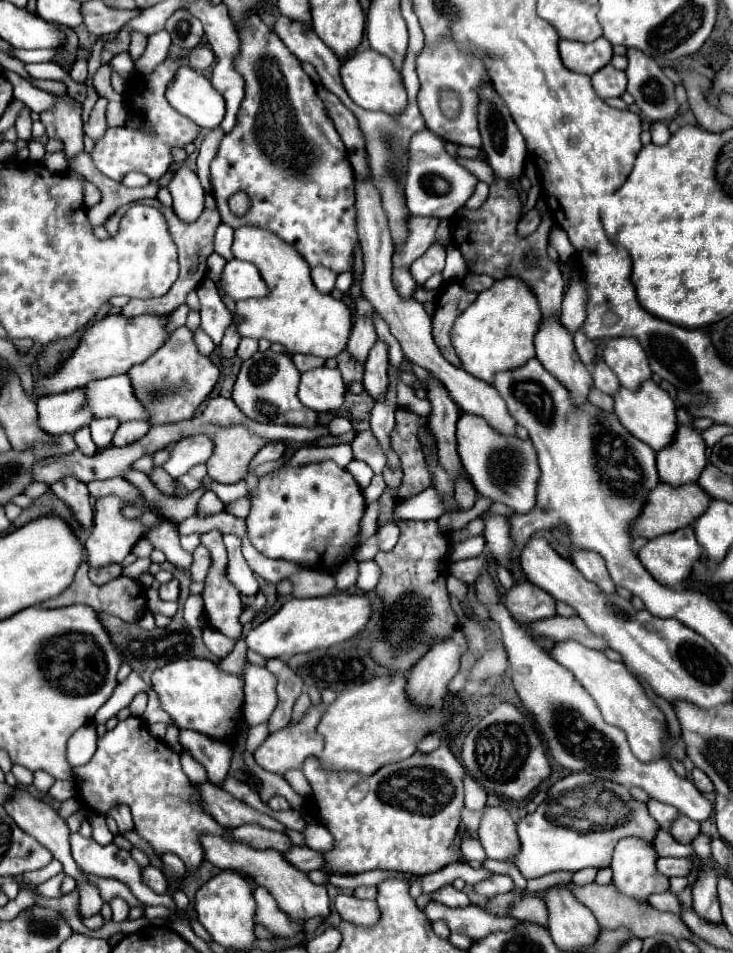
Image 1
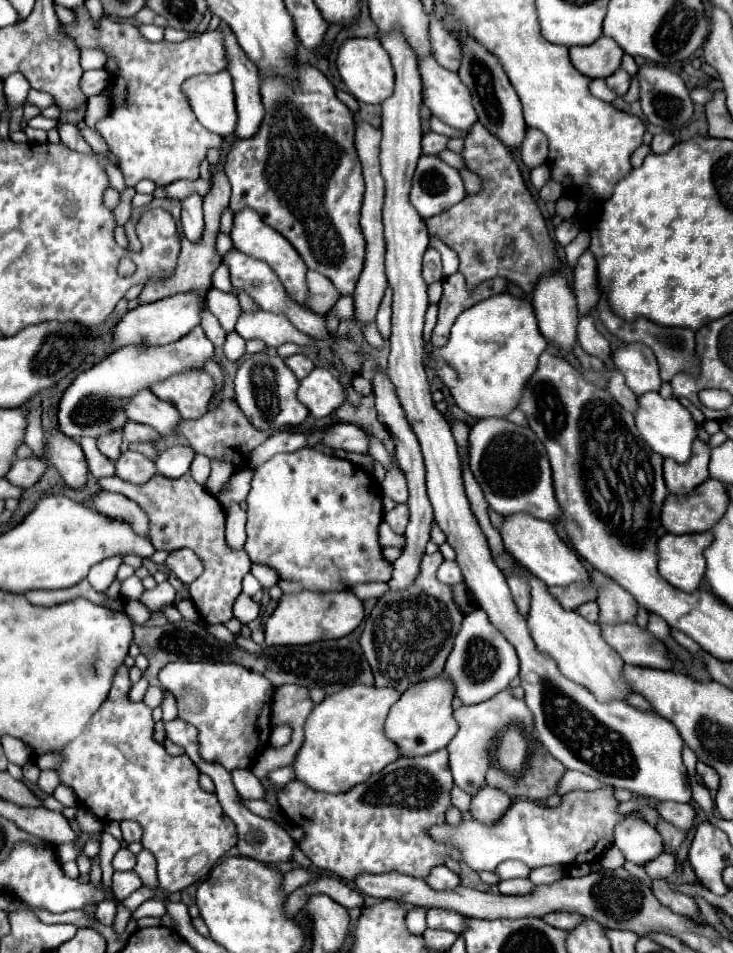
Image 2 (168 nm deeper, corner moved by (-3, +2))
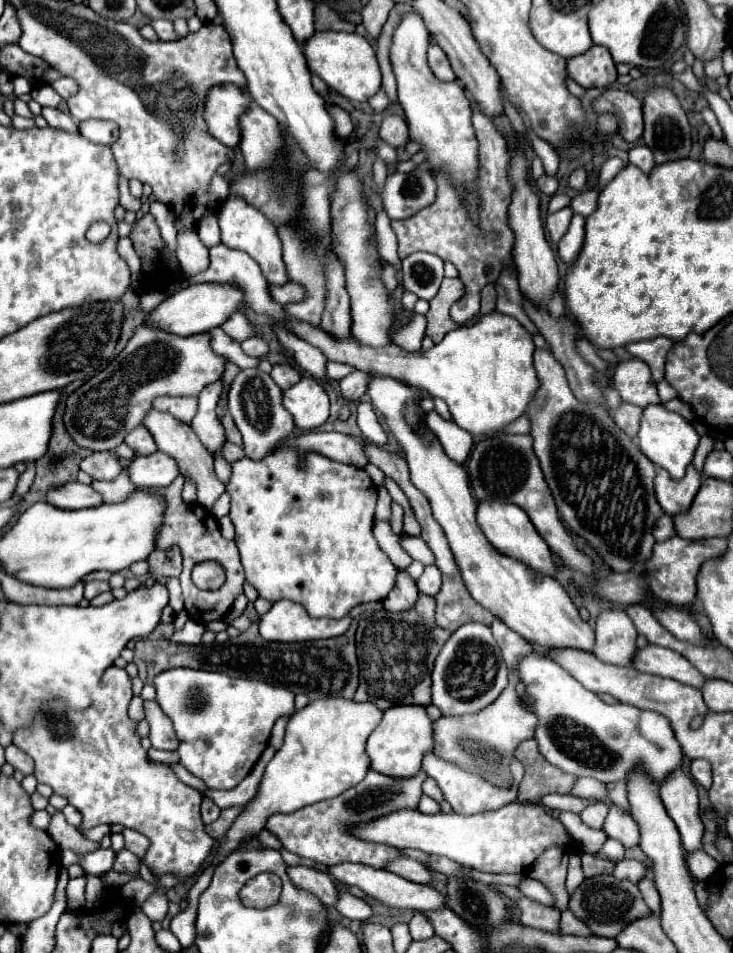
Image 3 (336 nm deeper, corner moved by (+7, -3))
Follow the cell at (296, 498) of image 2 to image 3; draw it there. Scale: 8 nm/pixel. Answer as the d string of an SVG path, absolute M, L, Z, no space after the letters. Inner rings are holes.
M280 447L266 461L250 461L242 457L232 463L232 475L226 483L230 495L230 513L236 527L236 545L240 549L246 581L258 591L258 597L270 603L290 599L300 603L310 617L342 619L352 607L384 601L396 583L398 569L386 553L380 551L372 527L378 489L364 469L354 465L338 465L320 453L306 453L306 469L298 467L300 457L294 447Z

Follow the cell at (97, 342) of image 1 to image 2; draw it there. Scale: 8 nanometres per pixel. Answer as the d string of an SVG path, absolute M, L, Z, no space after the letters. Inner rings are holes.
M188 292L188 296L170 296L160 302L138 306L138 308L126 312L124 318L114 326L112 346L114 346L114 350L120 350L126 346L150 348L150 346L164 346L164 344L176 342L184 334L188 334L194 326L200 324L202 308L204 308L204 298L196 296L194 292Z

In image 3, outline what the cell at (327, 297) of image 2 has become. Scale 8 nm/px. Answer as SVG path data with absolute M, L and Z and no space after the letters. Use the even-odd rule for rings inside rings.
M268 283L268 293L270 297L280 303L280 305L286 305L286 303L294 303L294 301L300 301L306 293L302 289L302 285L294 285L294 283L286 283L286 285L272 285Z

